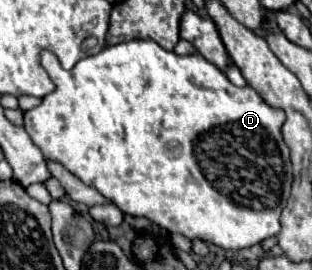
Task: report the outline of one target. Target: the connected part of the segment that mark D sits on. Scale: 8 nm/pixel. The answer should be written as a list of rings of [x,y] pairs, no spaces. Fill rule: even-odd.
[[[135,39],[129,43],[105,47],[101,53],[81,59],[71,71],[65,71],[51,51],[43,51],[41,65],[45,67],[51,81],[55,83],[55,91],[43,97],[41,105],[37,105],[31,111],[25,111],[25,131],[29,133],[33,143],[43,151],[45,159],[55,159],[63,163],[65,169],[69,169],[85,185],[95,187],[103,197],[111,199],[123,213],[147,217],[149,221],[167,229],[171,235],[179,233],[189,241],[201,239],[221,249],[239,251],[239,249],[253,247],[263,239],[279,233],[279,215],[287,205],[287,197],[291,193],[291,183],[293,183],[293,165],[289,159],[289,147],[285,145],[281,135],[281,127],[285,123],[285,111],[279,107],[267,105],[255,89],[251,89],[249,85],[235,87],[219,67],[215,67],[199,53],[181,57],[173,51],[165,51],[161,45],[157,45],[151,39]]]

